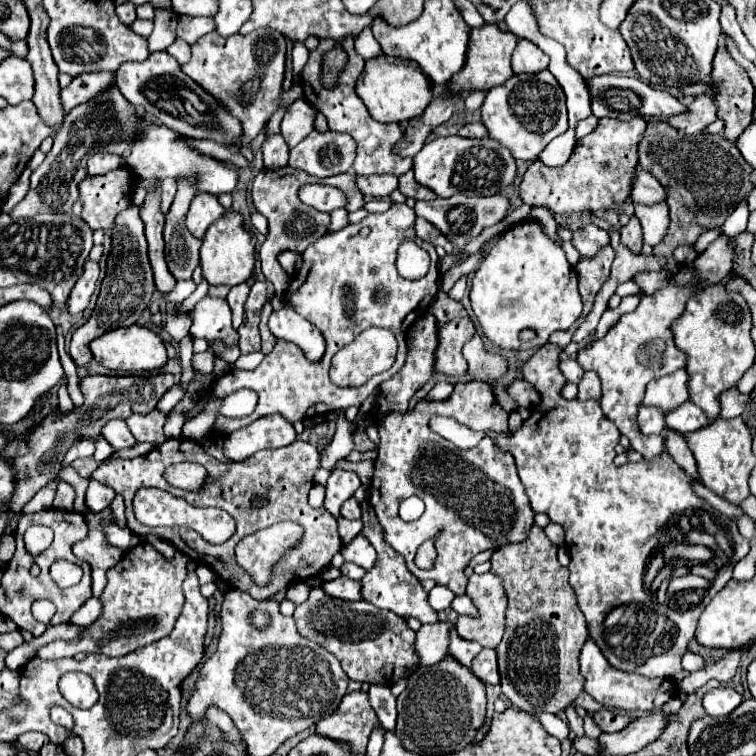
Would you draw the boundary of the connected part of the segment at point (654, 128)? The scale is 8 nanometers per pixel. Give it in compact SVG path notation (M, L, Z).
M655 119L647 121L647 131L639 141L639 165L667 191L671 225L665 239L653 247L653 255L665 259L665 271L671 275L679 271L679 263L673 257L675 247L693 245L707 229L721 229L727 215L755 187L753 169L723 135L687 137Z

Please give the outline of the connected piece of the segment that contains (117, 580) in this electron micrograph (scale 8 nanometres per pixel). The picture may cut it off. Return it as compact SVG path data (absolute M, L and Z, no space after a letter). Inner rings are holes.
M149 543L125 551L119 565L107 571L107 587L101 595L103 611L99 619L87 627L77 639L55 639L37 651L41 659L63 659L77 653L103 653L107 657L121 657L139 647L155 643L171 633L177 617L183 609L181 583L187 575L187 555L175 553L173 559L163 559Z

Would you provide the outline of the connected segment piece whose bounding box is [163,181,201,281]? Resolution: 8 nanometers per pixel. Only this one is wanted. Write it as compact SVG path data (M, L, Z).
M179 183L179 191L175 195L175 201L167 213L165 221L165 247L167 247L167 265L177 281L189 279L193 269L199 265L199 247L201 241L195 239L187 227L185 227L185 213L189 209L189 203L197 191L187 183Z

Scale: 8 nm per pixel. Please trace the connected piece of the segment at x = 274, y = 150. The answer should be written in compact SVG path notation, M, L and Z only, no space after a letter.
M275 135L267 143L263 143L263 159L265 159L265 167L269 167L269 169L279 169L279 167L287 165L287 161L289 161L287 141L281 135Z

